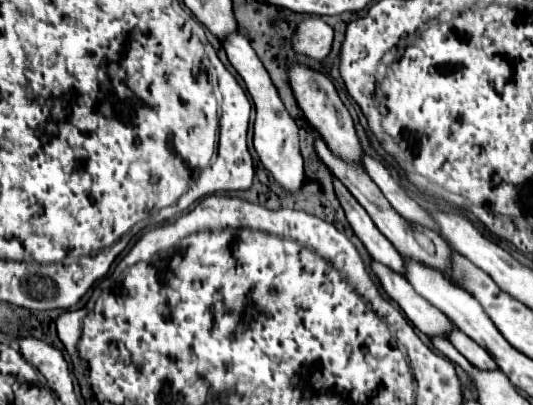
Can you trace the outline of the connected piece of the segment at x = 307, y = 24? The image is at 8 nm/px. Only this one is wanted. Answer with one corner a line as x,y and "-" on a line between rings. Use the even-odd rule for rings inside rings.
311,17
299,23
297,33
293,37
293,51
323,61
331,51
331,43
333,29
325,21

